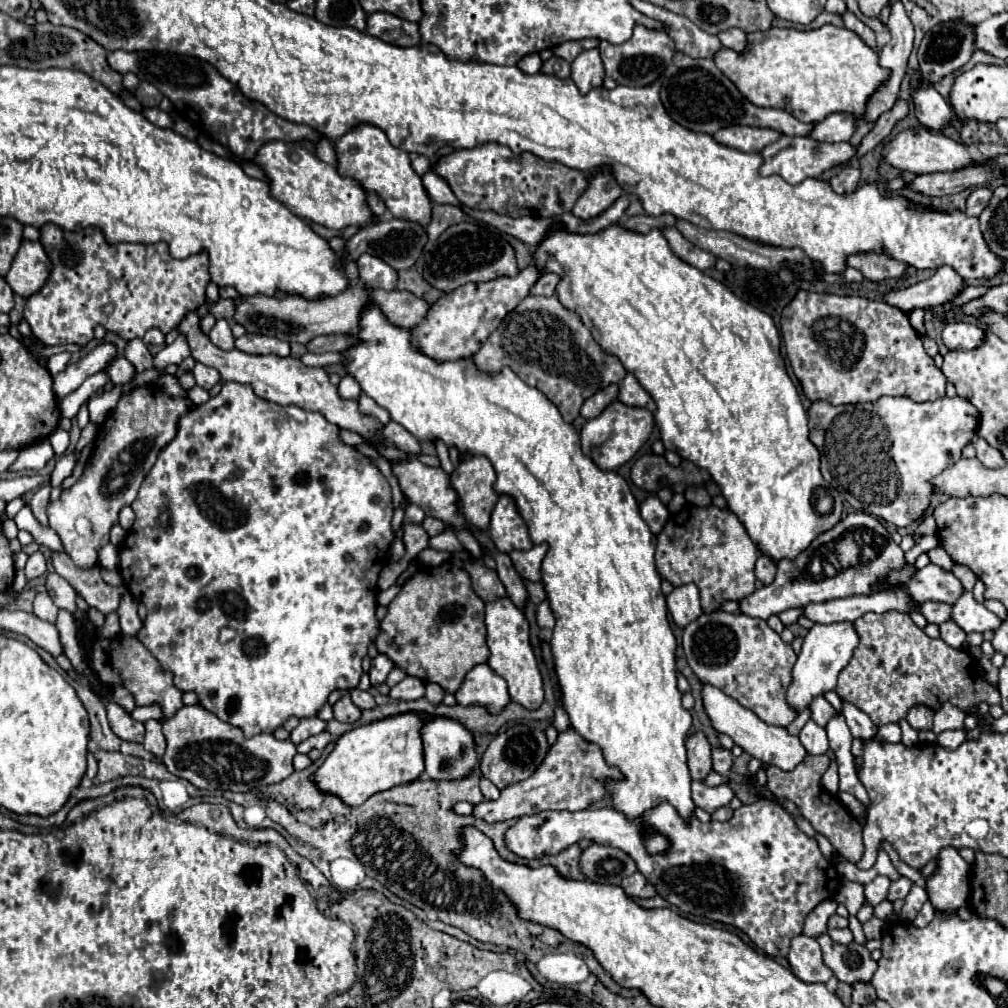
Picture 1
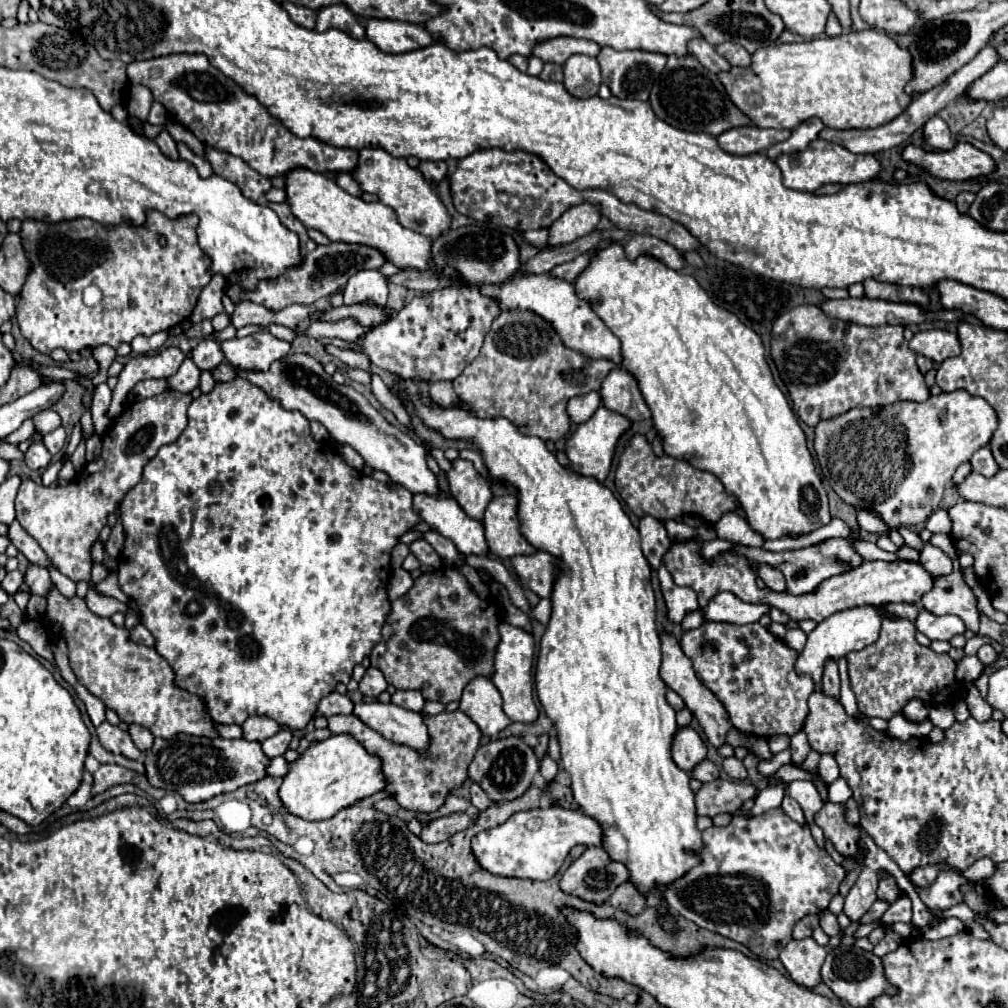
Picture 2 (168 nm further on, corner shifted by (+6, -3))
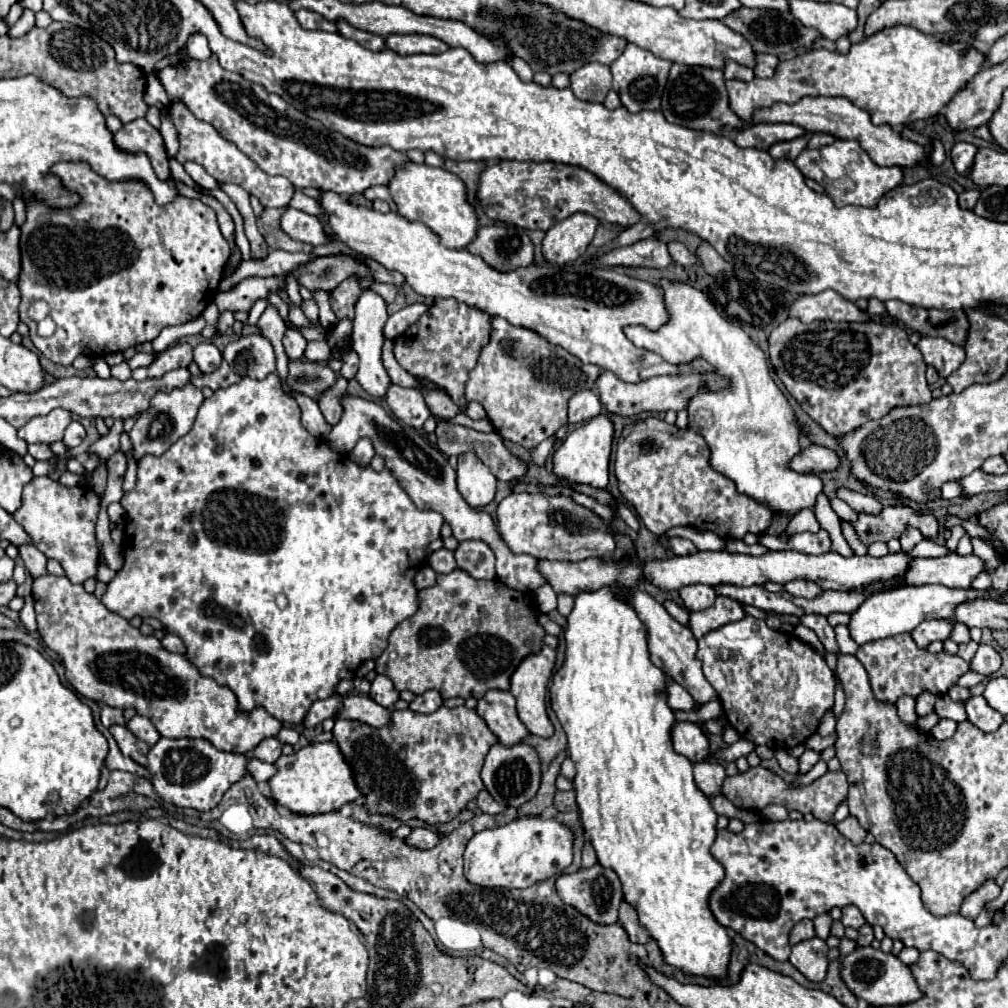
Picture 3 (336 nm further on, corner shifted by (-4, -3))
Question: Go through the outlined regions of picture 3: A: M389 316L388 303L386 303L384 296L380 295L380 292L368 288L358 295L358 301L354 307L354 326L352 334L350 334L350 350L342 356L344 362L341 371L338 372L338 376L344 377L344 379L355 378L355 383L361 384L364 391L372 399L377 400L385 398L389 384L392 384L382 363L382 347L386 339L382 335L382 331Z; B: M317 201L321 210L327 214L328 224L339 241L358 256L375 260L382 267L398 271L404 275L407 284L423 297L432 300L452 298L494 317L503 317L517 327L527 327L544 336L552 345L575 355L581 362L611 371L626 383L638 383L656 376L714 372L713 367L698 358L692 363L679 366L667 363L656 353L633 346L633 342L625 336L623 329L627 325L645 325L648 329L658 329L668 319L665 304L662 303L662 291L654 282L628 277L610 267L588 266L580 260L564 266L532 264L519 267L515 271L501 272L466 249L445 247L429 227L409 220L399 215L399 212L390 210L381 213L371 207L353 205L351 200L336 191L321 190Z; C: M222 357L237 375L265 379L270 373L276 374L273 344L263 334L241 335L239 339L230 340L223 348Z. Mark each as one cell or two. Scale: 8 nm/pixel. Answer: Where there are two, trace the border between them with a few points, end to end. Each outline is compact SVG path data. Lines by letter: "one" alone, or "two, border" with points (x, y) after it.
A: two, border (350, 350), (357, 355), (358, 359), (354, 377)
B: one
C: one

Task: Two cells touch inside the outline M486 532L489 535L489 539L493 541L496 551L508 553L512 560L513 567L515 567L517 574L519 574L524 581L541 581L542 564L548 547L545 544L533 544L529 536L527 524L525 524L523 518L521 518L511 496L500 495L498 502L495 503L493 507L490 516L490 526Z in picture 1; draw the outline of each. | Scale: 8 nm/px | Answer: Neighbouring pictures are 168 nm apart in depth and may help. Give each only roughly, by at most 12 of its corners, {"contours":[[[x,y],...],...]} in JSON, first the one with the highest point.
{"contours":[[[500,495],[486,532],[496,551],[530,550],[527,524]],[[547,545],[508,552],[524,581],[541,581]]]}

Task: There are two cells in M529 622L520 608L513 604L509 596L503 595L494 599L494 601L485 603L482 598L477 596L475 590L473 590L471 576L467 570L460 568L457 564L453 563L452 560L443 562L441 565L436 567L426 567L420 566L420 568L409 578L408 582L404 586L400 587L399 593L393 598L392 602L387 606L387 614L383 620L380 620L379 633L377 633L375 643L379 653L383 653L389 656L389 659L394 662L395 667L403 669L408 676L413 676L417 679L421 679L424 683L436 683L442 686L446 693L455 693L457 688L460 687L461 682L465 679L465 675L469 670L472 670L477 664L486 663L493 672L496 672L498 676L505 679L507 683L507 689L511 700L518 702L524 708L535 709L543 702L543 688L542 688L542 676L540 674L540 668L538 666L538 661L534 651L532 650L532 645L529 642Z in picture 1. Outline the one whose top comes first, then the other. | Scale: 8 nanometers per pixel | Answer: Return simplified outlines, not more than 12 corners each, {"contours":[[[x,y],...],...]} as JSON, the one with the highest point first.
{"contours":[[[452,560],[420,566],[375,643],[455,693],[490,655],[485,602]],[[509,596],[485,604],[486,664],[535,709],[542,676],[529,622]]]}

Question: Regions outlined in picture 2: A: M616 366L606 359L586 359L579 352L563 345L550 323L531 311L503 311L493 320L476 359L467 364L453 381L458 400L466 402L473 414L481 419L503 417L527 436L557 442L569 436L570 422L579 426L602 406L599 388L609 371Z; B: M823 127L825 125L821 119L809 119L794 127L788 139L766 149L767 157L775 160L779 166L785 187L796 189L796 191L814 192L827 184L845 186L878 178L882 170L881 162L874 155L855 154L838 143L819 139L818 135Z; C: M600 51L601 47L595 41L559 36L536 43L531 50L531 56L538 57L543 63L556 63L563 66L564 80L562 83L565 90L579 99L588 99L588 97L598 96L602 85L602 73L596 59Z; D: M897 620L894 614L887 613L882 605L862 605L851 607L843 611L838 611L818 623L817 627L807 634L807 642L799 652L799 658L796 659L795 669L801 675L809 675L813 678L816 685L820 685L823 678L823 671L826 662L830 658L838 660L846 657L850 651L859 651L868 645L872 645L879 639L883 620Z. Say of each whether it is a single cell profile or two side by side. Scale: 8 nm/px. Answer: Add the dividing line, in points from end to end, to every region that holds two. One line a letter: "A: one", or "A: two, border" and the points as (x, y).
A: two, border (597, 392), (590, 390), (586, 393), (578, 394), (566, 404), (565, 409), (570, 421)
B: two, border (817, 138), (802, 150), (784, 153), (774, 159)
C: two, border (595, 58), (587, 54), (577, 53), (573, 54), (563, 65)
D: one

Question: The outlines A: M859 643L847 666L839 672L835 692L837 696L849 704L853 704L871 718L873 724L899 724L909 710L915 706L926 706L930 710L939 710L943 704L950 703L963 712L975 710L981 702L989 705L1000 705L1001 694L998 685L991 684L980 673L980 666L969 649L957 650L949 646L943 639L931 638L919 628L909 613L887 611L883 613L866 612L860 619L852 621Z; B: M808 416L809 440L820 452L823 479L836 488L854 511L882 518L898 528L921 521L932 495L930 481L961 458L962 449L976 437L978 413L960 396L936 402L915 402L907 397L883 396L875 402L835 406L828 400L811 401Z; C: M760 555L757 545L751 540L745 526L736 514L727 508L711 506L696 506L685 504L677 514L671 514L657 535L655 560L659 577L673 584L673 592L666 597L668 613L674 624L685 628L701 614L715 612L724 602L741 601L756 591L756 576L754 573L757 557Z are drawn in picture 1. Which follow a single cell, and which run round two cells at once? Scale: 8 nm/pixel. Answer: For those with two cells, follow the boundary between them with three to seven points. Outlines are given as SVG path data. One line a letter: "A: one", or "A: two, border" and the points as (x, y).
A: one
B: one
C: two, border (674, 587), (692, 582), (697, 587), (703, 613)

